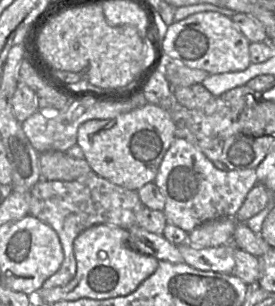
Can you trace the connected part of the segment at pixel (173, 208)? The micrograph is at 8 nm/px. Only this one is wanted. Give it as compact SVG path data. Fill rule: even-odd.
M176 137L163 157L154 183L165 197L163 213L168 223L190 233L208 221L235 217L258 180L255 169L218 169L196 146Z

